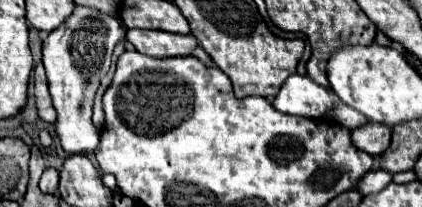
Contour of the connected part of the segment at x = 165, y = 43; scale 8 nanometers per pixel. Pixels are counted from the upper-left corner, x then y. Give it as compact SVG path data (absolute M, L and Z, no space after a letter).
M128 29L126 39L136 47L138 53L150 57L178 57L190 55L198 41L192 35L176 35L154 29Z

